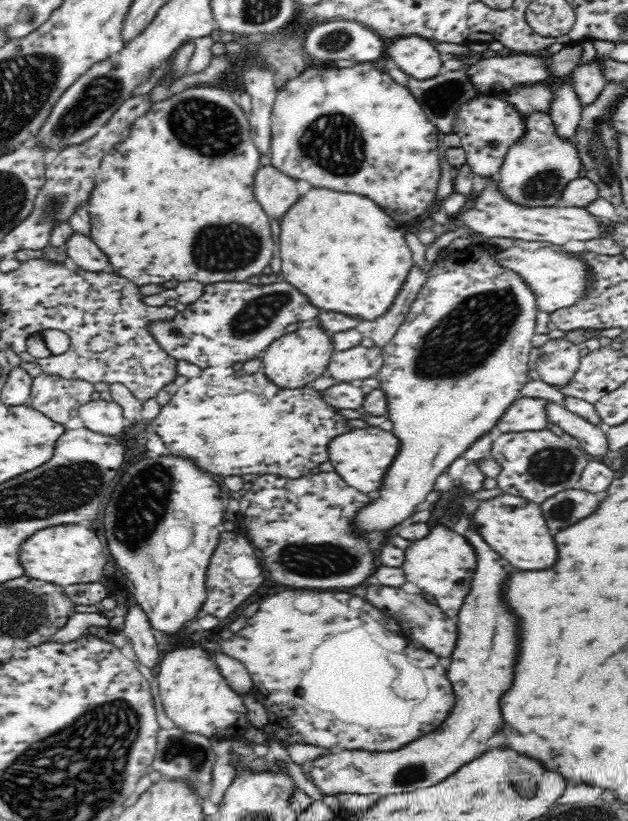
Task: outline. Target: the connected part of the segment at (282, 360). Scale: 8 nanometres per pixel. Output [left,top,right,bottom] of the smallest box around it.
[261,328,335,389]

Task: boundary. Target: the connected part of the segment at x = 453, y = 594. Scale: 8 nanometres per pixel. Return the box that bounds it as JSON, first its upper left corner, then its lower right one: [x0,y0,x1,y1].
[402,526,476,618]

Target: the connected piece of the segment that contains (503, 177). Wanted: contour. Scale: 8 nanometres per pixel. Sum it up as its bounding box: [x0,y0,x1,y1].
[495,110,583,207]

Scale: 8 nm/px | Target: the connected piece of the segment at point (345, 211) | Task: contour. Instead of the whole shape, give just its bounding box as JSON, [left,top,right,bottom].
[279,187,415,321]

